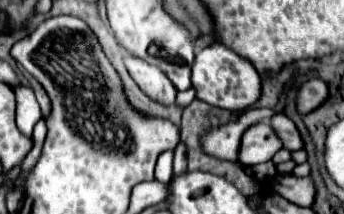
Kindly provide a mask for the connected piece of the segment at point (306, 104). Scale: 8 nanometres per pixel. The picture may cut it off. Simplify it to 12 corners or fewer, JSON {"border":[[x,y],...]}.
{"border":[[320,79],[304,81],[296,93],[298,115],[310,113],[326,97]]}

